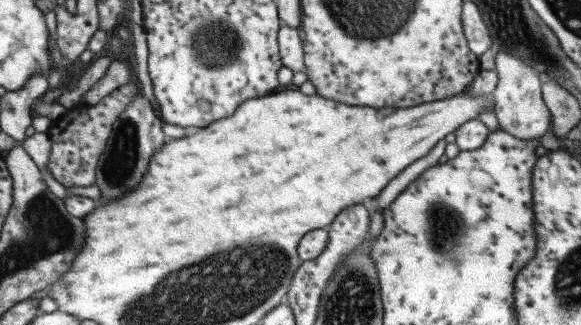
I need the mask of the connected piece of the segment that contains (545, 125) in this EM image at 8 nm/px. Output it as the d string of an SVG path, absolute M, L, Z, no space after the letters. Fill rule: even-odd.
M507 51L496 52L493 61L497 82L491 97L499 128L521 140L538 139L549 130L551 118L550 110L542 101L538 74L527 61Z

